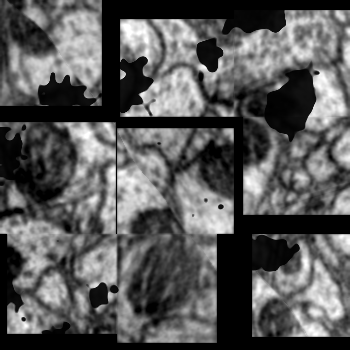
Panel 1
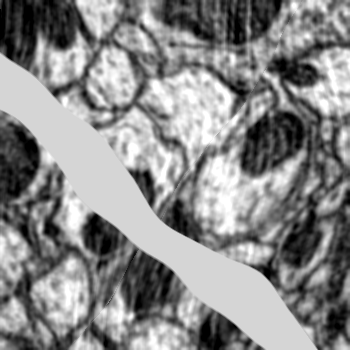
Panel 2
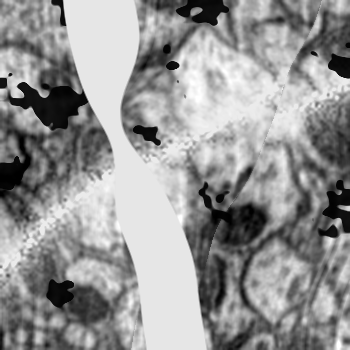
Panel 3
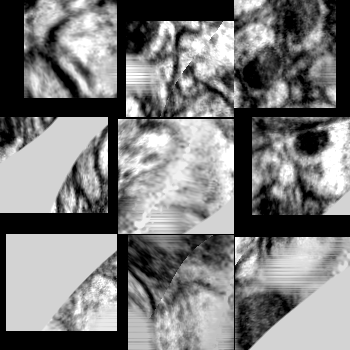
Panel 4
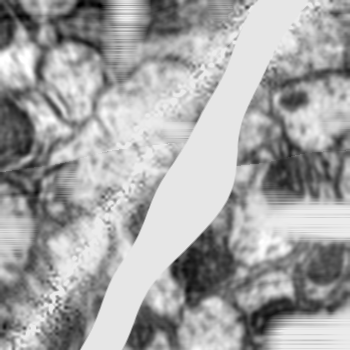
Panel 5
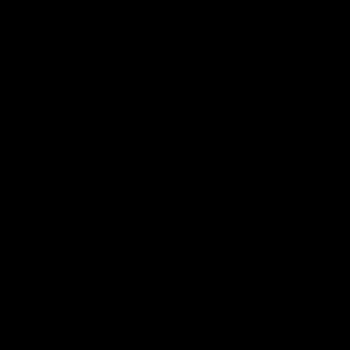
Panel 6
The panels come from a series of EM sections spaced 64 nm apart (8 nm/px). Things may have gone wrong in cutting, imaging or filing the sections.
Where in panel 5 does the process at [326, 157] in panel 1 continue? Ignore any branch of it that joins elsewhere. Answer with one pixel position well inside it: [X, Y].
[349, 192]

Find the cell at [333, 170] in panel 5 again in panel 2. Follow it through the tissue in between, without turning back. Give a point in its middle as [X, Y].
[326, 127]

